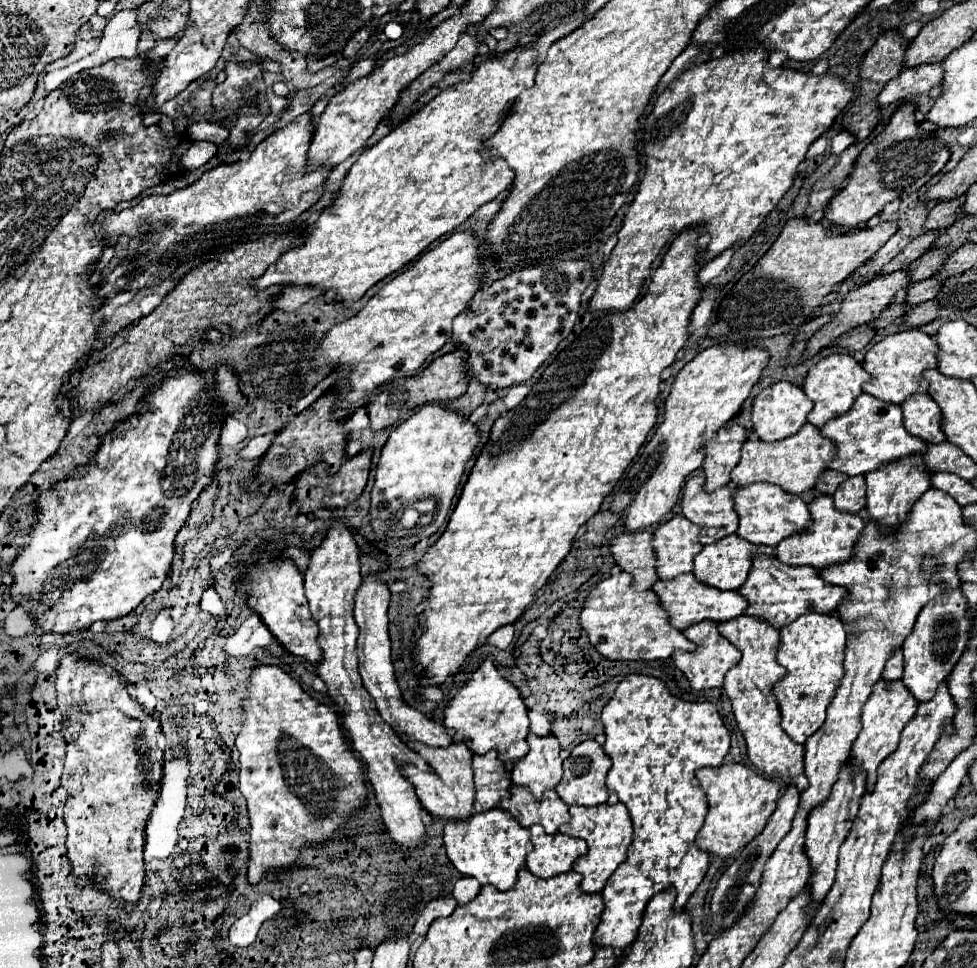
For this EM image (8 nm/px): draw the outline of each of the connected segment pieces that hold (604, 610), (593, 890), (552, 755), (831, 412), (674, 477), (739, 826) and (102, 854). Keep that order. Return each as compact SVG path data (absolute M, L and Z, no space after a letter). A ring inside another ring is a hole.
M628 572L602 580L590 592L580 612L580 626L588 632L596 650L608 660L658 660L670 658L674 650L692 652L696 648L696 644L670 624L658 594L652 590L638 592Z
M598 804L598 806L570 806L572 820L560 828L566 836L576 836L586 840L588 854L586 858L580 858L573 865L572 870L582 874L580 890L586 894L598 894L602 892L606 880L612 876L612 872L626 860L628 846L632 844L632 820L628 816L628 810L622 804Z
M532 732L528 734L528 746L530 752L512 768L512 784L528 788L536 800L542 800L542 794L556 788L562 778L560 746L552 734L538 738Z
M830 354L808 370L806 380L802 388L808 394L808 398L814 402L814 408L808 414L808 422L822 428L828 420L834 420L852 408L854 400L862 394L862 384L870 380L870 374L864 372L862 366L850 354Z
M720 344L706 348L678 372L664 404L664 422L656 428L652 440L636 456L636 462L630 464L618 488L612 492L610 512L622 518L624 530L642 530L664 520L680 496L682 480L702 466L706 458L704 444L716 436L718 428L738 414L766 362L768 352L762 348Z
M734 762L718 768L700 768L696 778L708 798L708 814L700 834L696 836L696 846L710 856L728 858L740 852L764 830L768 816L776 808L780 786L774 780L758 776L756 770Z
M66 654L60 660L56 675L57 703L63 714L62 734L68 740L62 774L62 786L68 792L64 806L68 856L76 876L92 874L104 892L124 898L128 908L132 908L140 898L144 882L144 828L158 800L158 782L162 778L162 750L158 748L160 724L130 698L126 684L122 684L120 676L110 666L90 664L88 660Z

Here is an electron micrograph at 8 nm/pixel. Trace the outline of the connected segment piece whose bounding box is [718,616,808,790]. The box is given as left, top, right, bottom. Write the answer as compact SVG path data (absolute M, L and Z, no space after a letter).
M740 616L718 624L720 634L732 642L740 652L742 660L726 674L724 690L732 702L736 724L746 740L750 762L770 778L780 778L786 784L794 784L798 790L808 786L804 778L804 746L796 744L780 726L782 716L774 696L774 684L786 676L786 670L776 662L776 648L780 634L776 628L768 628L758 618Z

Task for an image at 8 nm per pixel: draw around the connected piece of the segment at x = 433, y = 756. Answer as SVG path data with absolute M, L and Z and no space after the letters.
M408 742L408 746L434 768L436 774L430 772L420 772L416 766L404 766L402 772L404 776L414 784L416 796L420 798L422 806L426 812L430 812L434 818L444 818L444 820L468 820L472 814L472 804L474 804L474 772L472 772L472 752L468 746L452 744L448 748L430 748L418 742Z

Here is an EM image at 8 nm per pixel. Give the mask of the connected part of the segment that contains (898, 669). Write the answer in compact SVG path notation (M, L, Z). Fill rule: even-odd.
M898 650L898 652L894 652L894 656L886 662L886 668L884 668L882 676L884 676L886 680L898 680L898 678L902 678L902 672L904 672L904 668L902 668L902 654L900 654L900 650Z

